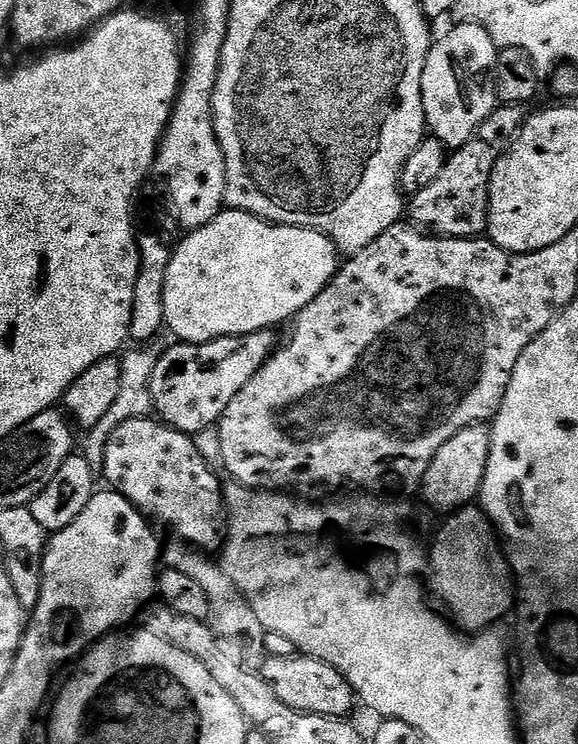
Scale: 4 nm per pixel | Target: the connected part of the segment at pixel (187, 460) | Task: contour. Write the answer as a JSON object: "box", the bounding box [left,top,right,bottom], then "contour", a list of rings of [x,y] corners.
{"box":[102,418,226,554],"contour":[[[143,418],[124,421],[110,434],[102,476],[108,479],[109,489],[121,492],[149,521],[165,524],[176,535],[173,537],[197,550],[216,554],[226,539],[226,509],[222,480],[212,473],[212,468],[189,433],[179,432],[156,418]]]}

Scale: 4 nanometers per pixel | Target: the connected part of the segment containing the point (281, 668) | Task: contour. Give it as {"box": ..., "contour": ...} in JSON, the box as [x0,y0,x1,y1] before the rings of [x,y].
{"box":[262,654,358,718],"contour":[[[303,654],[297,655],[291,660],[265,659],[262,679],[270,686],[270,690],[274,690],[278,702],[286,702],[286,706],[290,706],[290,710],[309,716],[344,718],[349,715],[347,712],[351,710],[352,703],[355,705],[358,700],[348,679],[338,670],[334,670],[334,666]]]}

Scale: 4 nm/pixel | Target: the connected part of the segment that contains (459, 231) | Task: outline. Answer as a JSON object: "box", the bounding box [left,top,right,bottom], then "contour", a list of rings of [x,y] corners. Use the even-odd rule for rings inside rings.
{"box":[406,104,525,240],"contour":[[[505,104],[492,111],[478,126],[470,142],[466,142],[449,155],[442,174],[438,174],[438,178],[434,178],[430,186],[421,188],[411,197],[406,208],[407,215],[412,215],[411,219],[421,229],[437,236],[463,240],[483,237],[488,231],[488,180],[492,177],[494,166],[504,157],[510,141],[519,132],[525,119],[525,109],[519,104]]]}

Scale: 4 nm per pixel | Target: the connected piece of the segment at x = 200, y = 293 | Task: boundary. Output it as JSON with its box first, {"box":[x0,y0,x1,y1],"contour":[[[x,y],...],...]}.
{"box":[164,210,342,344],"contour":[[[222,210],[206,226],[191,229],[188,236],[177,243],[170,262],[170,270],[166,270],[166,286],[164,287],[164,322],[167,331],[176,335],[177,341],[186,344],[205,344],[211,340],[217,340],[223,336],[245,336],[255,332],[266,332],[275,329],[275,324],[291,321],[302,309],[318,294],[337,274],[342,263],[341,253],[336,243],[324,232],[316,232],[313,228],[295,228],[289,224],[273,224],[267,220],[261,220],[259,216],[251,216],[249,212],[237,212],[235,210]]]}

